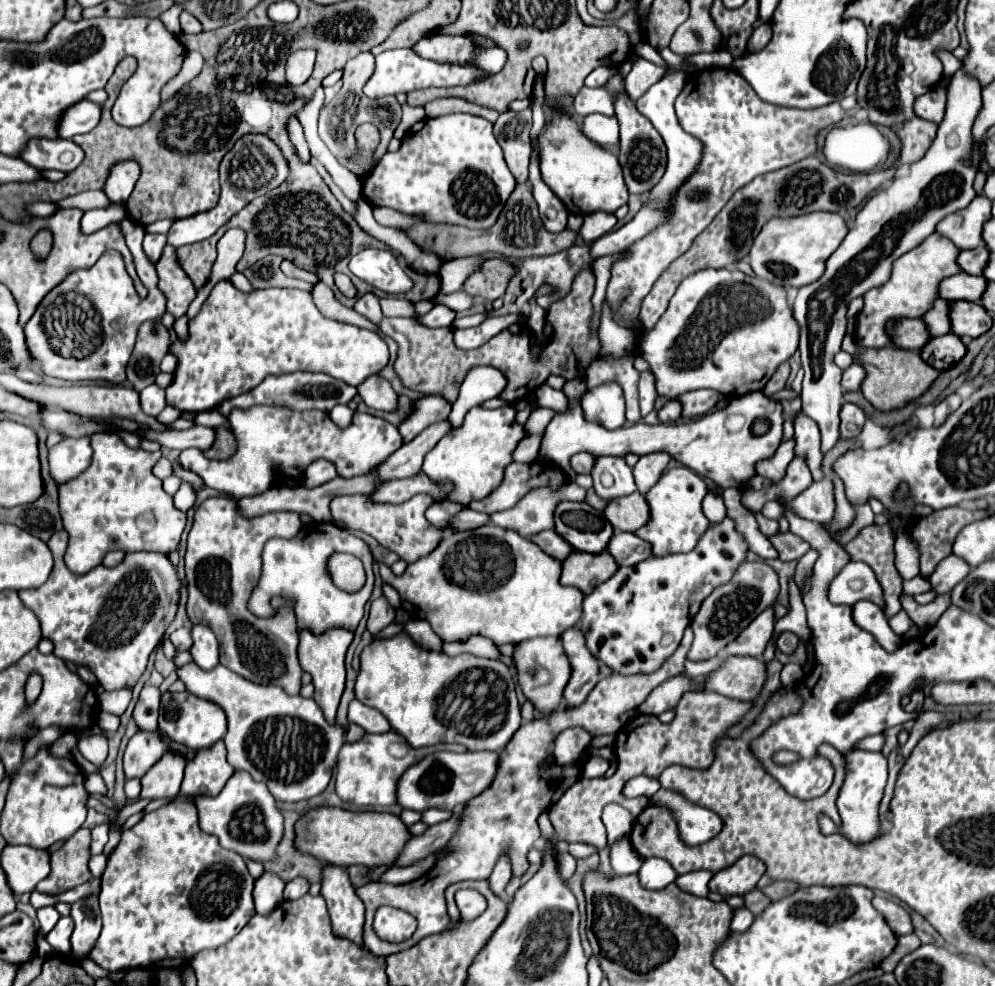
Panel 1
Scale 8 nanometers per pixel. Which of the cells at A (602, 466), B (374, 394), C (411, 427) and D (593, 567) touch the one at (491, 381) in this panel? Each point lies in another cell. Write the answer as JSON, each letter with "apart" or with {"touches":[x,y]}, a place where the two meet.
{"A":"apart","B":"apart","C":{"touches":[450,410]},"D":"apart"}

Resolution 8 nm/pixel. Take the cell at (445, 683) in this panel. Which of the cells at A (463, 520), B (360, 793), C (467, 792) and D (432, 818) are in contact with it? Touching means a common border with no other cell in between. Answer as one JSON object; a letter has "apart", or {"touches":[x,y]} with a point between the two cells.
{"A":"apart","B":{"touches":[429,745]},"C":{"touches":[482,750]},"D":"apart"}

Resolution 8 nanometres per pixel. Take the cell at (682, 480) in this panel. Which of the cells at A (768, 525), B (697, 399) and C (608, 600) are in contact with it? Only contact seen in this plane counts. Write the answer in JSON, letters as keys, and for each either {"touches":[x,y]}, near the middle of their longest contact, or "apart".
{"A":"apart","B":"apart","C":{"touches":[684,552]}}

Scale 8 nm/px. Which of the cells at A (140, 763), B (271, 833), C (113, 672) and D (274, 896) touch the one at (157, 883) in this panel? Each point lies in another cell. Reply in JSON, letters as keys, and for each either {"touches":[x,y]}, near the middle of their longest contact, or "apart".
{"A":"apart","B":{"touches":[214,835]},"C":"apart","D":{"touches":[253,897]}}

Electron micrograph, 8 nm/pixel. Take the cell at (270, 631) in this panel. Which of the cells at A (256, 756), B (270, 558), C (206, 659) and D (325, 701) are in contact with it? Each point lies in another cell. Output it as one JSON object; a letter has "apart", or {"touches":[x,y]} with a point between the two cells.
{"A":{"touches":[256,682]},"B":{"touches":[260,576]},"C":{"touches":[215,636]},"D":{"touches":[297,655]}}

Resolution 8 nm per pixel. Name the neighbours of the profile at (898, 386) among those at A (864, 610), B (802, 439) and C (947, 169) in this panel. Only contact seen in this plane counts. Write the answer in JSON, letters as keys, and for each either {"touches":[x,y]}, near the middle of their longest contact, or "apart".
{"A":"apart","B":"apart","C":{"touches":[841,342]}}

